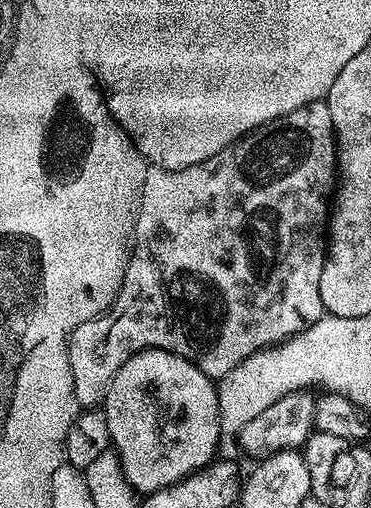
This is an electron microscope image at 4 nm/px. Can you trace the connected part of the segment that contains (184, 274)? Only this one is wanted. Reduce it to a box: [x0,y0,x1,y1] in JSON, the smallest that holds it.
[77,99,338,383]

